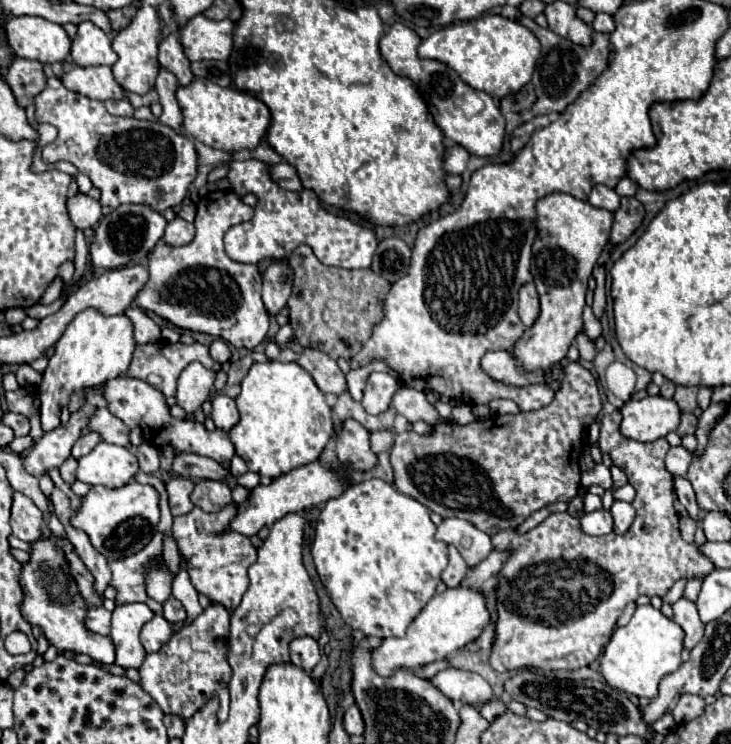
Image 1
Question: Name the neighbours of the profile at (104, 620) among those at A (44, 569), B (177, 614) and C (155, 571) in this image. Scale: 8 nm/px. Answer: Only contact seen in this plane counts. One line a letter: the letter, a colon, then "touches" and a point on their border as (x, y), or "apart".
A: touches (90, 629)
B: apart
C: apart

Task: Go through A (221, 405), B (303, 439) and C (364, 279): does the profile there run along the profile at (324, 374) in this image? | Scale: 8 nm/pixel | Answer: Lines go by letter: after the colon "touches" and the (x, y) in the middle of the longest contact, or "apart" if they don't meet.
A: apart
B: touches (310, 375)
C: touches (322, 351)

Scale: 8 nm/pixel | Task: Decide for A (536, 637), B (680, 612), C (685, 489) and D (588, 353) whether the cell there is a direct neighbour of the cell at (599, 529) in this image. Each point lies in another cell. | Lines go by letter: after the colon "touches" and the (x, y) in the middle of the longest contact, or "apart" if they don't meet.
A: touches (589, 533)
B: apart
C: apart
D: apart

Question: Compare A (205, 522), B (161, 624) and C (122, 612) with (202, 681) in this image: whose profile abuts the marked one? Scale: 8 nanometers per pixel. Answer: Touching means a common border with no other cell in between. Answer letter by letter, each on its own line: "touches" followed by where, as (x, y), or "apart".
A: touches (223, 606)
B: touches (162, 645)
C: touches (142, 661)

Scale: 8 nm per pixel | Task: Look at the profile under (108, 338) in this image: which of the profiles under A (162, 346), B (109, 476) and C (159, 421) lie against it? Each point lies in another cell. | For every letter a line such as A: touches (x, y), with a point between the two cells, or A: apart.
A: touches (130, 360)
B: apart
C: touches (112, 378)

